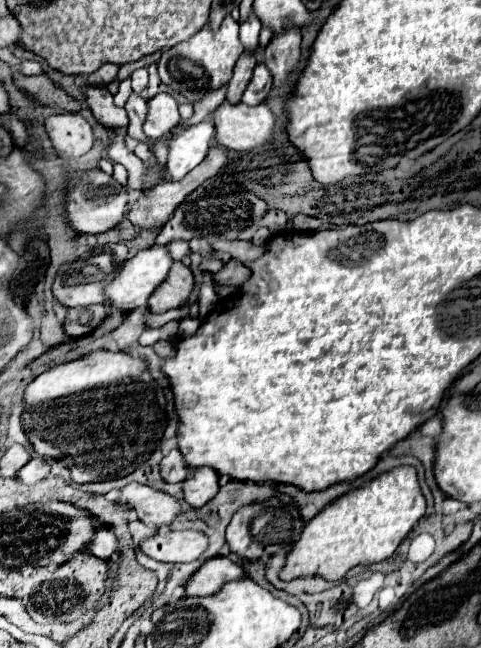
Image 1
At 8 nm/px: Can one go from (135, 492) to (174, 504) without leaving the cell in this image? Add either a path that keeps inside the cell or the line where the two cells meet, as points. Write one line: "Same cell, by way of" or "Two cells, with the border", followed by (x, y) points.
Same cell, by way of (155, 498)

